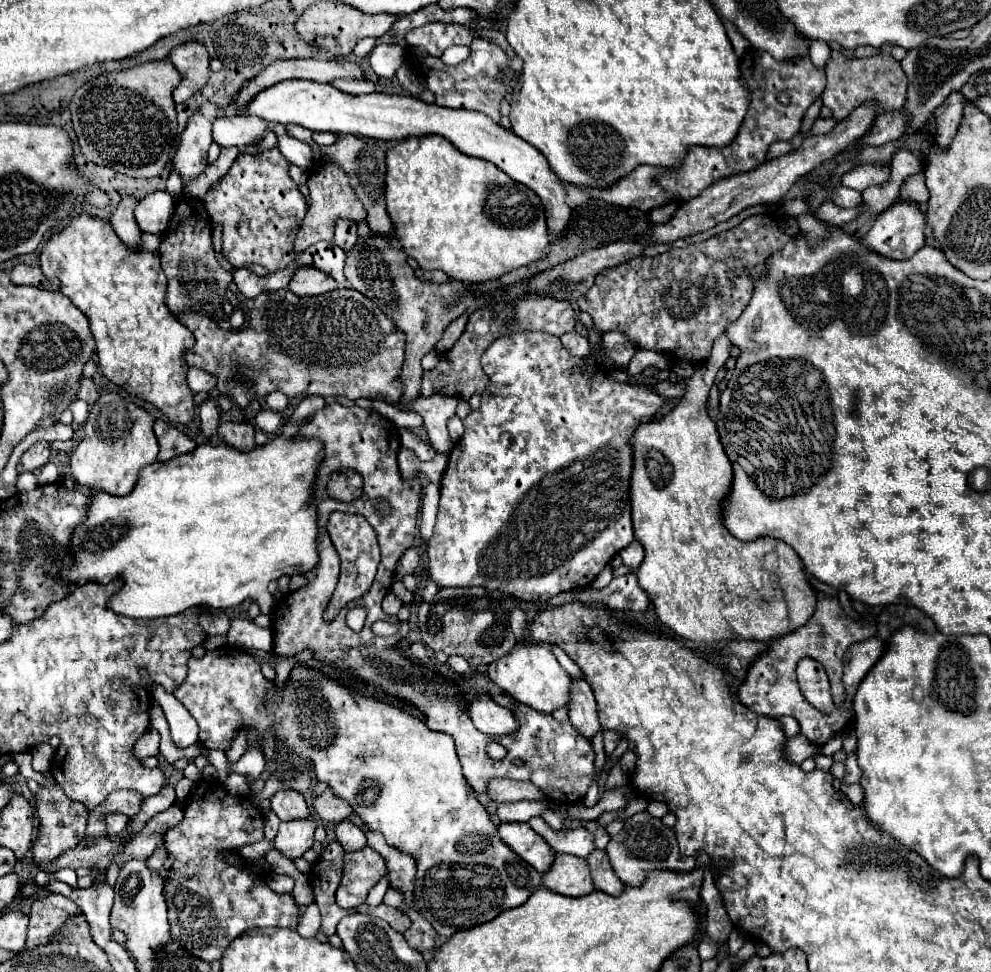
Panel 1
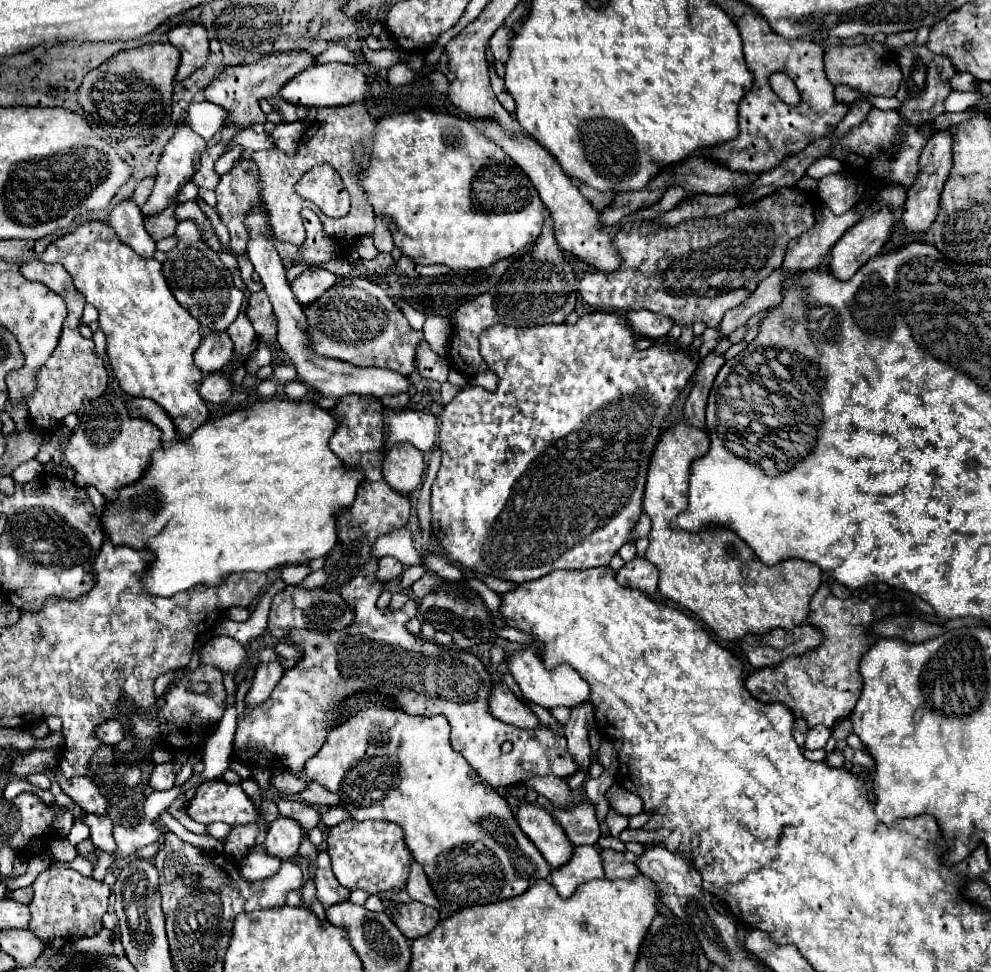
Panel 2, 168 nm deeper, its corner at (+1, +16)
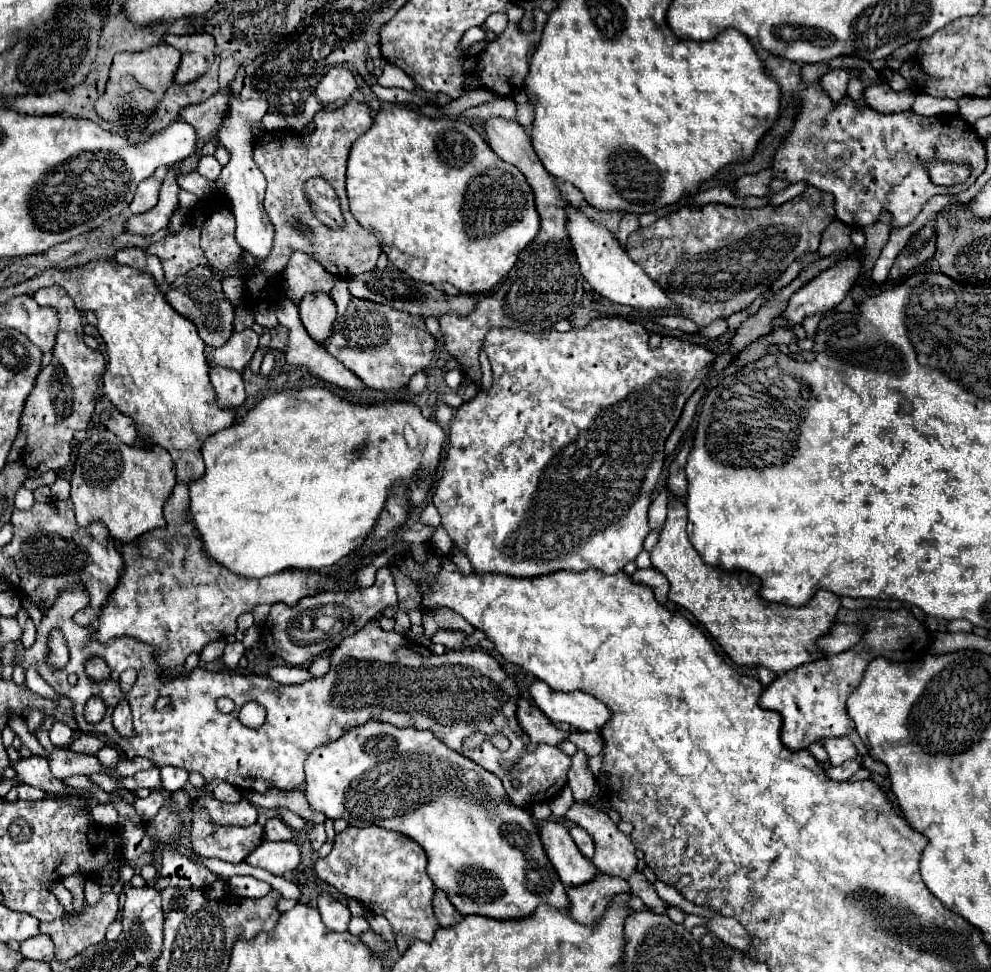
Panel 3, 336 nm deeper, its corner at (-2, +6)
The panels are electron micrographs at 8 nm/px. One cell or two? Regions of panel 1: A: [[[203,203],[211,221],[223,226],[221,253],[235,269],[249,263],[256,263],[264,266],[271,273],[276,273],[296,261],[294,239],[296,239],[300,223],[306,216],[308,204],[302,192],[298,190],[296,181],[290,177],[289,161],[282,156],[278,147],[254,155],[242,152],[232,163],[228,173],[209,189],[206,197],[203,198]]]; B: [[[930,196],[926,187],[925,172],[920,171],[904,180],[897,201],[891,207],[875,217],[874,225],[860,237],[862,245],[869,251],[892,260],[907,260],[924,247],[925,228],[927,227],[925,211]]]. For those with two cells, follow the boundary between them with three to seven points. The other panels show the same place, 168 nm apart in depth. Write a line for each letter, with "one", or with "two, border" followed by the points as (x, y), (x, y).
A: one
B: two, border (896, 201), (911, 201), (922, 207)

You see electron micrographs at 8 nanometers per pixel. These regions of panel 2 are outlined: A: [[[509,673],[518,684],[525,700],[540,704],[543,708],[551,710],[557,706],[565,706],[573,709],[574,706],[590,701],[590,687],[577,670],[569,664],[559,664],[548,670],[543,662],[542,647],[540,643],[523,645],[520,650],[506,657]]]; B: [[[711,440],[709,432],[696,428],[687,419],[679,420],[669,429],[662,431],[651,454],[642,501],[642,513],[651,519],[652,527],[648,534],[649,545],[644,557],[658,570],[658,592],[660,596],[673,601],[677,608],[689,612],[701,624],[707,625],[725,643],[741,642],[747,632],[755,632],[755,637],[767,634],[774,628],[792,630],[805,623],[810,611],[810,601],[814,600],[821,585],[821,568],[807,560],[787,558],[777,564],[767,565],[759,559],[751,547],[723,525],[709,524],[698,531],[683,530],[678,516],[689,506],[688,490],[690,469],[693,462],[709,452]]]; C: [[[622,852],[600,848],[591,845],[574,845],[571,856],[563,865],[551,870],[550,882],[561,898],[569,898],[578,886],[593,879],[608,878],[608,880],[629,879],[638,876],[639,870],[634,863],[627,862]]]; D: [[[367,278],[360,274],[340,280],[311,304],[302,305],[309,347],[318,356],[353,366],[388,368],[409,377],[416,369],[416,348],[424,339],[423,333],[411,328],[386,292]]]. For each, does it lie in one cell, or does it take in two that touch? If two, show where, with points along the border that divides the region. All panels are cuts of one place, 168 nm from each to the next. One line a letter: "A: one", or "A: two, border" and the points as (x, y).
A: one
B: one
C: two, border (598, 847), (597, 851), (604, 876)
D: one

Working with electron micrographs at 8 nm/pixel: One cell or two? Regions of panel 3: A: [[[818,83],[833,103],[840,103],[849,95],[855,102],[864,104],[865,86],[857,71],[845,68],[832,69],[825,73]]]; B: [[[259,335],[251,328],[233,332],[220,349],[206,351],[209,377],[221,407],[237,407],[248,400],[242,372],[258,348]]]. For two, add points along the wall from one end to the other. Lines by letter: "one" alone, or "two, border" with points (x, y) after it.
A: two, border (859, 78), (852, 76), (849, 79), (846, 85), (847, 94)
B: two, border (210, 366), (230, 367), (241, 373)

